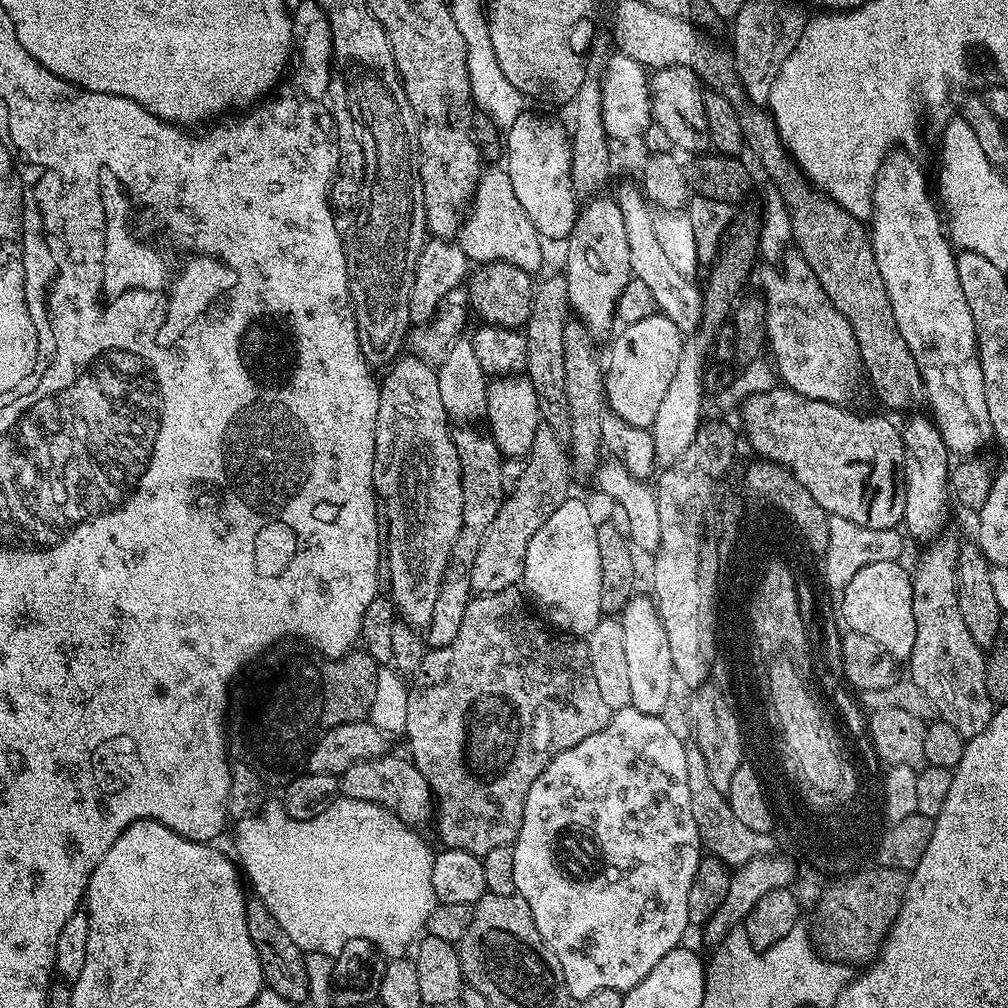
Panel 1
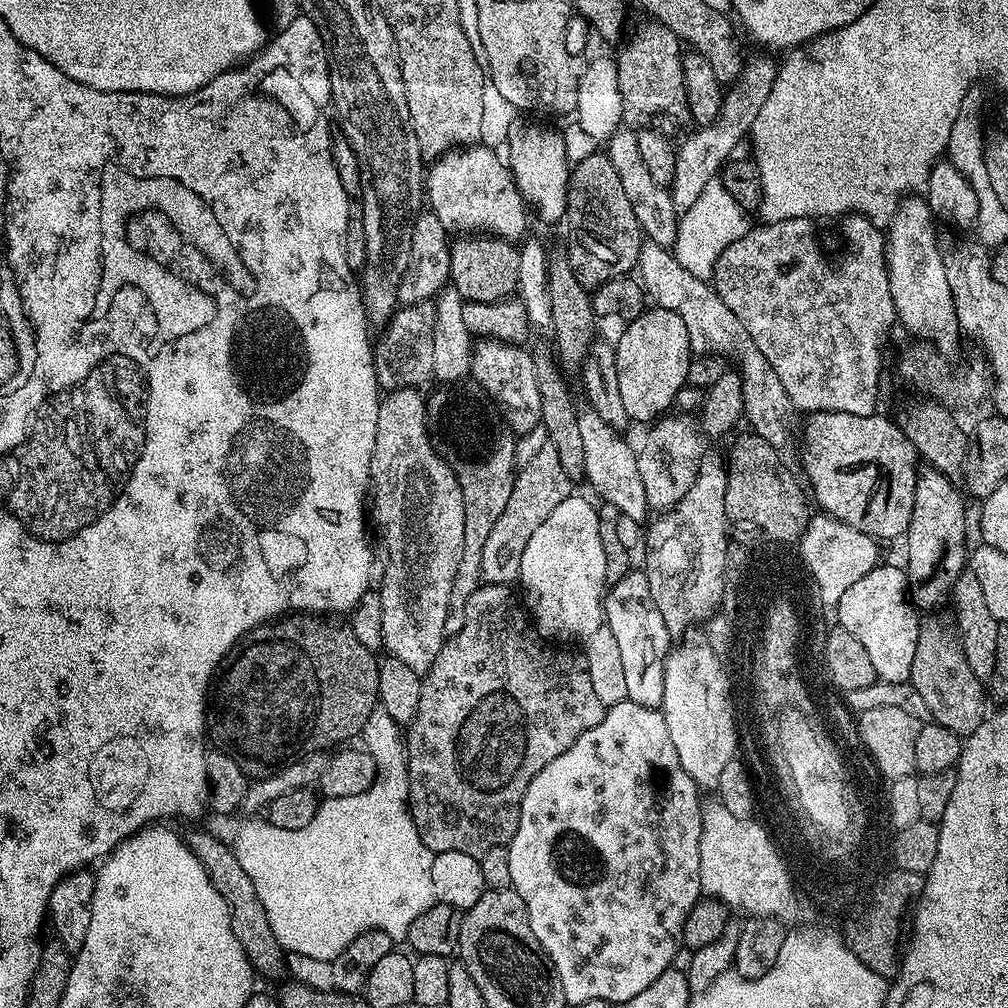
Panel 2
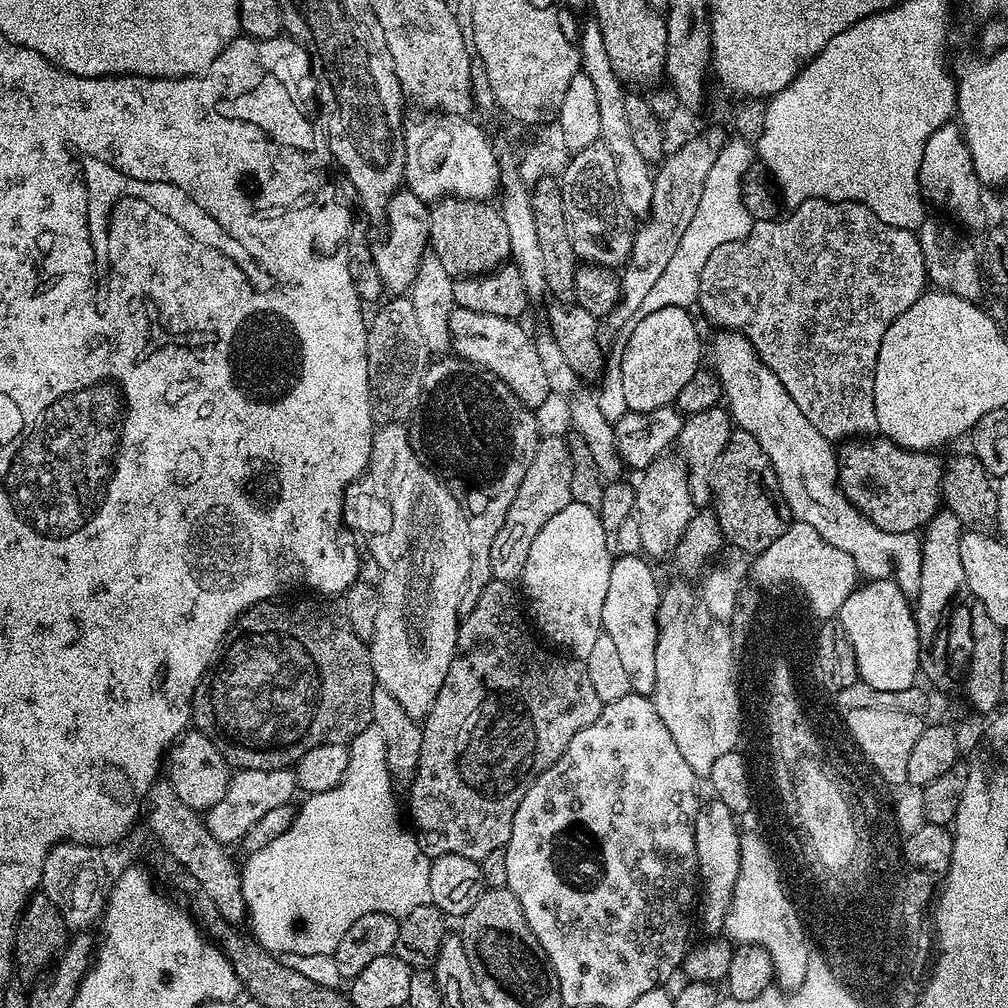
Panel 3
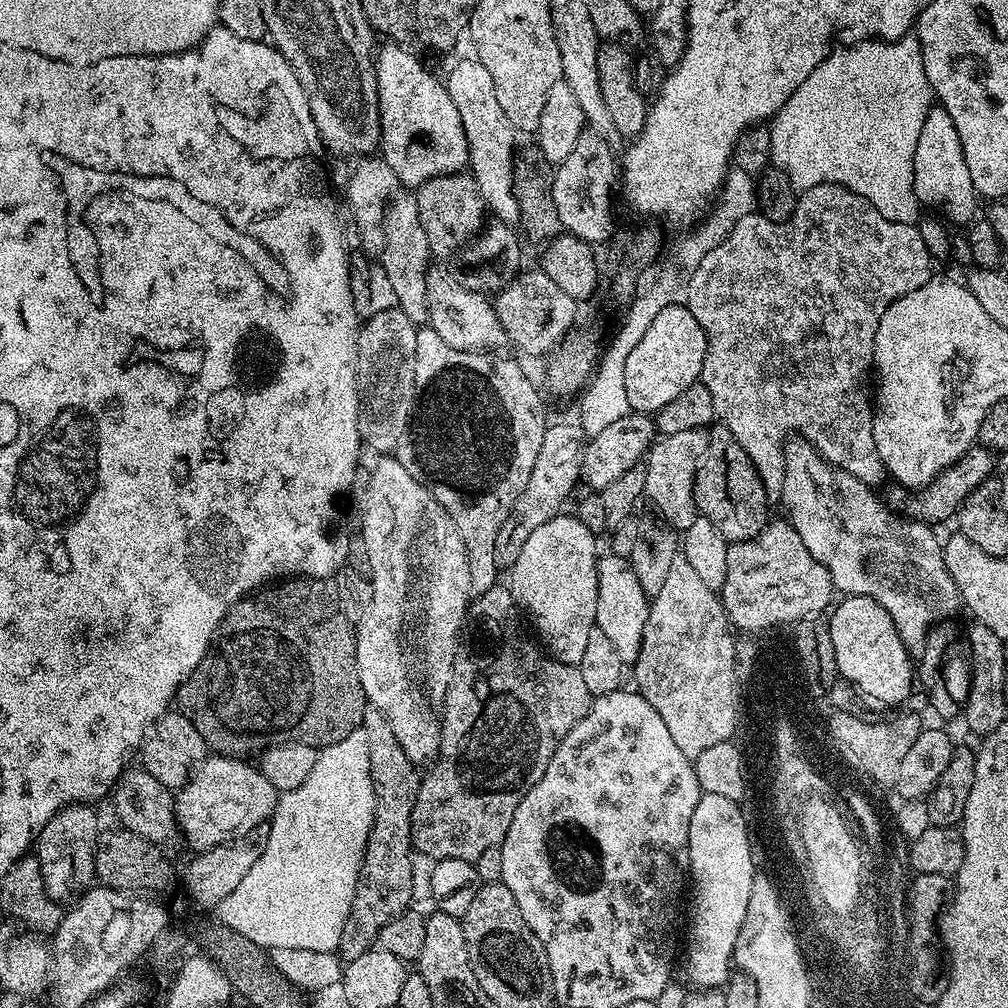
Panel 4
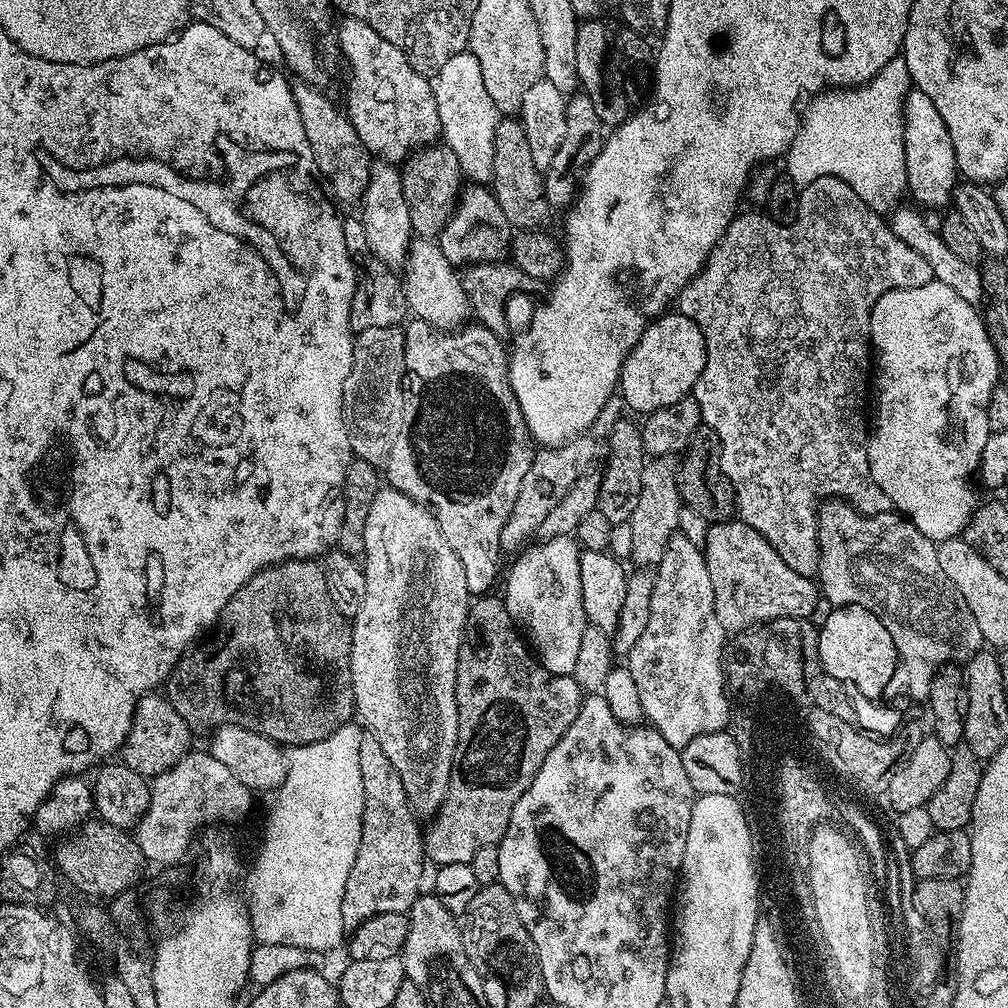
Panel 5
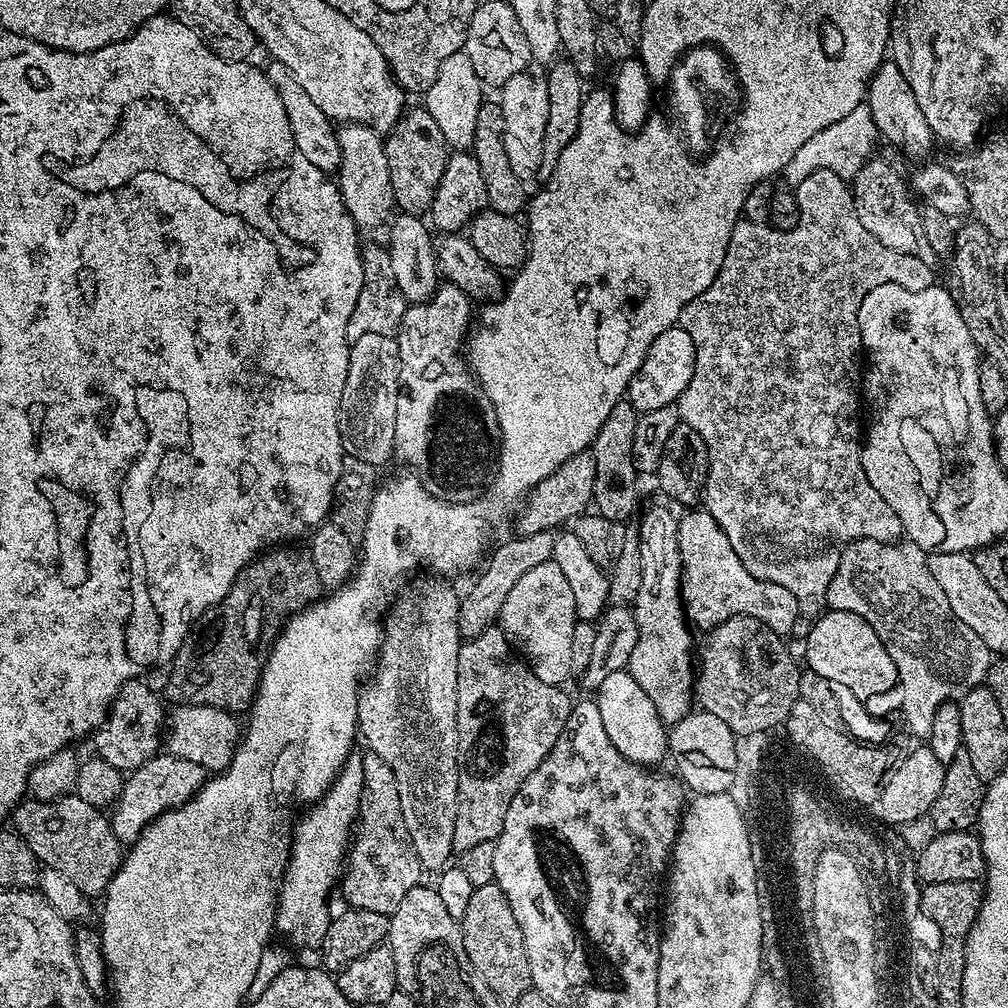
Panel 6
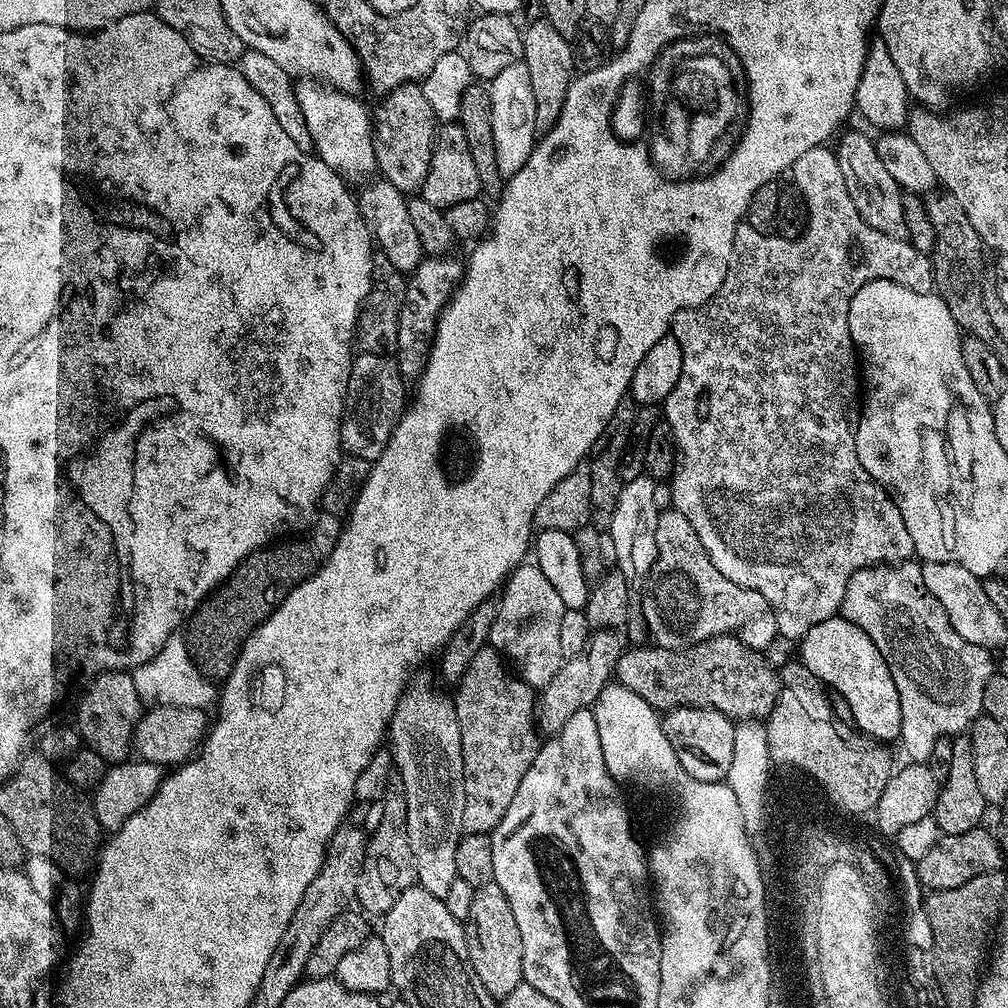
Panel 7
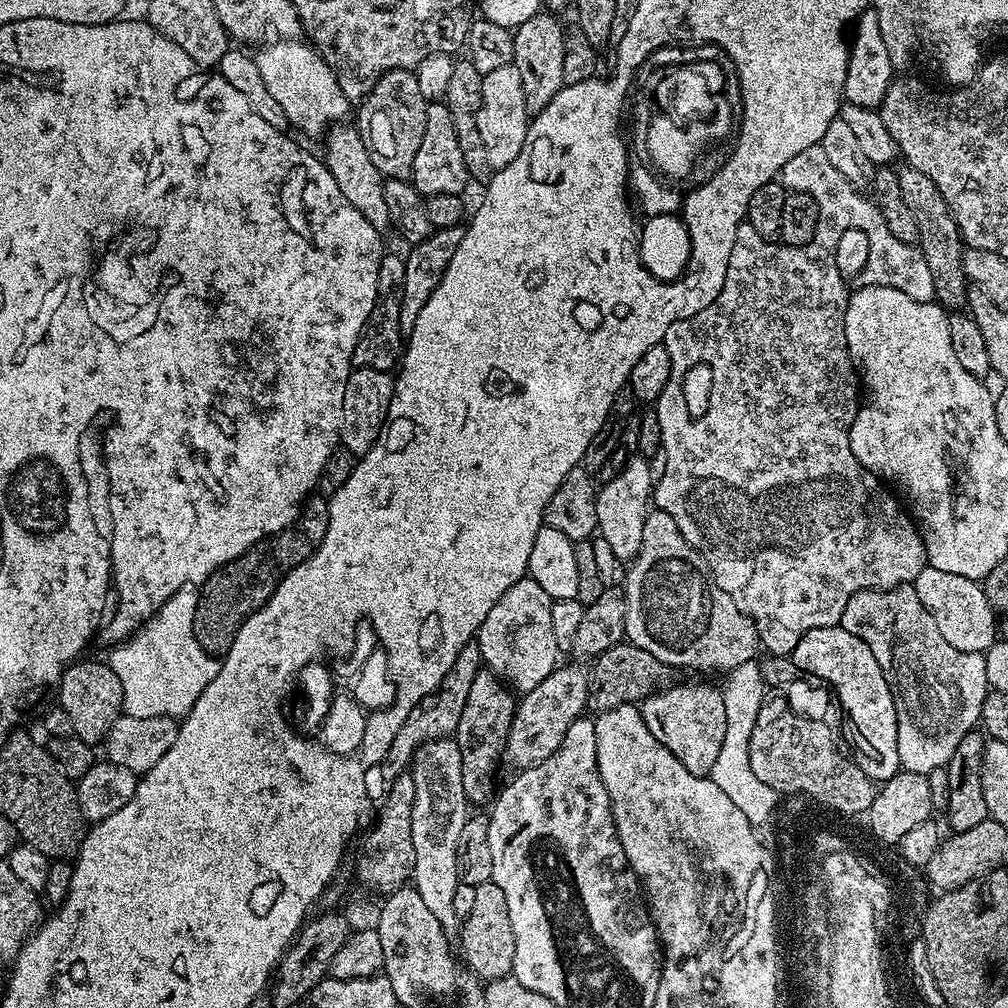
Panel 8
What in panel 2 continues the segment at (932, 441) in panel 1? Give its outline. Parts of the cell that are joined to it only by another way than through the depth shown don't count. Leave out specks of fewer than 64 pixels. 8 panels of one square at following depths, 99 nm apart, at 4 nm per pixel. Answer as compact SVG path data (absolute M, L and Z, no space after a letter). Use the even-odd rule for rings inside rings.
M928 466L925 469L925 472L923 469L917 475L914 486L914 510L910 514L910 526L906 533L906 575L912 603L917 609L932 610L935 609L932 608L935 604L940 604L943 600L945 603L951 597L952 587L966 571L970 548L969 545L964 545L964 539L968 536L968 516L964 513L965 497L961 489L956 489L952 485L955 483L936 468Z

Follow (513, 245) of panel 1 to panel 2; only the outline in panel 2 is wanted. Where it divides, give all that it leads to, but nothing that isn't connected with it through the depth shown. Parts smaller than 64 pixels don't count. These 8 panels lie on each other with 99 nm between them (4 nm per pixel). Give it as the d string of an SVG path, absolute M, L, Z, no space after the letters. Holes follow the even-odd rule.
M465 146L445 152L427 165L422 180L426 204L448 233L487 234L513 242L525 235L529 209L508 164L496 155L490 148Z

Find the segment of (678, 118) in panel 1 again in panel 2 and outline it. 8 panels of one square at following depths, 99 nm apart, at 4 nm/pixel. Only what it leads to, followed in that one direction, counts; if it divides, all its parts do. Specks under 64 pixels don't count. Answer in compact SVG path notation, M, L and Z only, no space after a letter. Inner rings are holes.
M647 23L637 26L636 33L623 41L620 56L615 57L618 88L631 111L633 108L648 116L656 116L659 112L683 113L688 99L686 82L682 78L682 42L666 26Z

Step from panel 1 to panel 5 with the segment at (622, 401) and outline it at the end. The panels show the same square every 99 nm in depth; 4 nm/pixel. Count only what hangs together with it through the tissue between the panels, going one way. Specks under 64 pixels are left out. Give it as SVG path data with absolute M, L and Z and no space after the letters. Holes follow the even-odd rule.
M669 310L649 324L642 338L638 338L638 342L630 350L620 371L618 392L629 409L649 414L662 407L673 406L679 399L689 395L702 374L702 366L706 366L706 342L702 338L702 330L698 330L696 323L679 310Z

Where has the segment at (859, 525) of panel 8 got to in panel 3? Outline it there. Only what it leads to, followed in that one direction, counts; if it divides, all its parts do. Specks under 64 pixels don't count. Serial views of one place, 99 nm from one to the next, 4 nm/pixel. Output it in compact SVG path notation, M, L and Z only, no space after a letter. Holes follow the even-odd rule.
M807 200L795 205L789 212L792 212L789 216L781 215L775 220L755 221L746 238L726 242L726 246L718 246L718 250L714 250L710 258L706 258L706 266L702 266L698 286L698 308L717 324L717 329L741 332L752 343L760 361L770 370L774 370L774 374L778 374L778 382L782 382L786 394L790 394L790 398L798 402L798 410L802 410L802 414L806 414L806 418L810 418L810 422L818 426L826 439L844 442L849 438L867 437L877 431L874 414L874 370L882 338L886 330L890 330L892 323L924 295L929 283L926 262L922 258L922 246L913 229L886 226L886 222L878 218L878 214L874 214L865 204L859 204L856 200Z

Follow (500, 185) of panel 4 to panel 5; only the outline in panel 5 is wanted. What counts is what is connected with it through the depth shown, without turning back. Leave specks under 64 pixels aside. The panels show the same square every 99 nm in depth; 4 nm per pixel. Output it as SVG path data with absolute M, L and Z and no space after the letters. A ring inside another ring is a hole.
M471 50L454 54L454 58L449 58L444 63L442 70L438 70L434 78L432 93L438 106L443 143L450 150L454 150L454 158L458 158L461 173L471 183L491 185L494 170L494 130L502 113L496 108L494 98L490 98L482 82L482 66L478 66L478 58L474 58Z

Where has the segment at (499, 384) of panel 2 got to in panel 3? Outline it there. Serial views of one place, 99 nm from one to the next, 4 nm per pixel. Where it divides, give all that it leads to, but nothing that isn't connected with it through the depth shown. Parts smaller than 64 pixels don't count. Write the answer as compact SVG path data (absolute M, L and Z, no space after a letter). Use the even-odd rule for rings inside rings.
M453 307L450 314L451 351L459 359L469 360L471 364L485 368L487 372L506 382L506 386L514 390L514 394L521 402L535 410L546 401L552 387L550 382L546 382L546 374L542 361L538 358L533 333L528 333L520 323L519 319L511 320L498 314Z

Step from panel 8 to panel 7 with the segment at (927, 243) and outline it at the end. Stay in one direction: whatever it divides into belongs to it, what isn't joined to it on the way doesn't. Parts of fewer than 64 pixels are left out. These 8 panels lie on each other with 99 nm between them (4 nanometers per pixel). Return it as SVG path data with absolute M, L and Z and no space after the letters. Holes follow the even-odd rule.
M936 190L923 201L926 214L930 216L930 226L934 226L936 241L932 258L932 287L937 296L940 296L950 306L950 314L954 314L954 322L961 333L977 336L989 342L997 339L996 327L988 313L989 305L984 304L984 296L980 293L980 280L976 275L984 264L986 245L974 230L970 218L966 218L966 210L950 193Z

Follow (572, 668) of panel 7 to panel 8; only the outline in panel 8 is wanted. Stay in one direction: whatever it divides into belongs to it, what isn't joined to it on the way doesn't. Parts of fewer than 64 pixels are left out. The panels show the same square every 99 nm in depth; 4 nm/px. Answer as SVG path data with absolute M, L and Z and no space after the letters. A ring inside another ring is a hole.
M559 665L538 686L523 693L517 701L503 757L516 770L533 768L536 764L546 762L546 758L561 745L570 723L579 719L588 705L588 684L581 668Z

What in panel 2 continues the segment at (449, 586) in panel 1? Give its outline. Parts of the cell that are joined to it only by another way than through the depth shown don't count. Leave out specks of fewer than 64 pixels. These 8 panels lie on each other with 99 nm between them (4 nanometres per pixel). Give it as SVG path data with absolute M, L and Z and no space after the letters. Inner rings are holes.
M464 382L459 386L440 386L426 400L428 410L428 434L432 445L452 467L462 490L462 502L466 514L466 534L462 542L462 562L458 562L458 574L454 576L454 590L450 590L450 606L446 614L445 637L462 630L466 602L470 594L482 583L482 546L494 530L506 502L510 502L510 490L516 481L518 465L515 462L517 437L504 422L493 399L475 382Z

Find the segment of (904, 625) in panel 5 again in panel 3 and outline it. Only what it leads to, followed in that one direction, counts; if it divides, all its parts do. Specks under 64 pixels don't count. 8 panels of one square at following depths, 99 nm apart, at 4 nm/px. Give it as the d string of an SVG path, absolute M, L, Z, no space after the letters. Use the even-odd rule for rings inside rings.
M720 330L715 334L717 336L712 340L710 368L720 381L723 399L726 402L728 400L726 411L739 431L754 434L760 449L764 451L766 458L770 458L774 474L778 478L778 486L782 490L782 498L786 498L791 519L806 522L806 526L814 526L814 530L818 530L820 537L830 542L830 546L846 550L846 554L854 558L854 566L861 577L868 580L892 580L904 591L905 596L915 597L922 578L921 537L914 532L894 534L890 530L882 530L874 526L874 522L870 522L866 514L854 507L840 488L838 452L833 441L826 439L818 430L818 426L814 426L810 418L806 418L806 414L798 410L798 402L794 402L794 398L786 394L782 382L778 382L778 374L774 374L774 370L770 370L760 361L754 346L741 332Z

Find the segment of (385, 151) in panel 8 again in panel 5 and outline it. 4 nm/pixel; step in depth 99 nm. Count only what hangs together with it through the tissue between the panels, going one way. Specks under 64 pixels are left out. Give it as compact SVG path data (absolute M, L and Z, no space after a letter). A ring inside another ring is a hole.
M447 146L417 148L403 161L400 168L402 194L406 194L406 206L410 206L410 222L413 233L420 238L439 237L440 231L452 217L462 191L462 173L454 150Z

